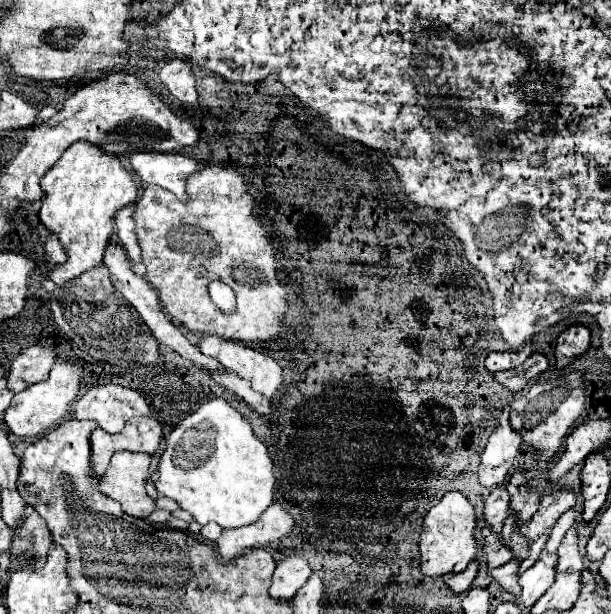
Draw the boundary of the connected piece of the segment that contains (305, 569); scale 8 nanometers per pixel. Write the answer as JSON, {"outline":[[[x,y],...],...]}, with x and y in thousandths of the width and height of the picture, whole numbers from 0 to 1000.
{"outline":[[[475,906],[455,915],[448,938],[445,938],[442,967],[448,974],[478,974],[498,954],[507,935],[511,935],[511,925],[498,909]]]}

